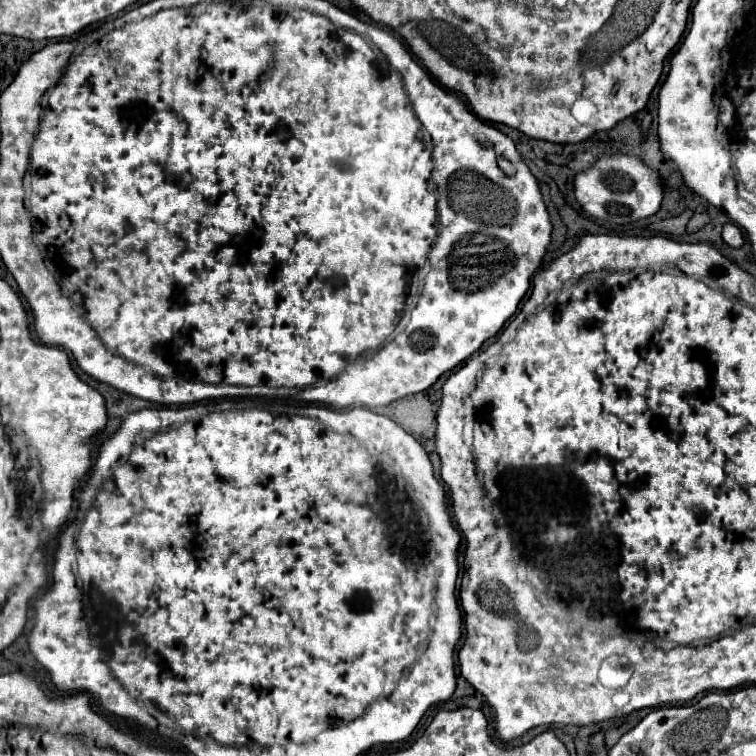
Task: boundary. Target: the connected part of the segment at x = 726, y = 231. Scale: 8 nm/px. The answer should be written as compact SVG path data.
M725 223L723 225L723 241L729 245L729 247L741 247L743 245L743 233L737 225L733 223Z

